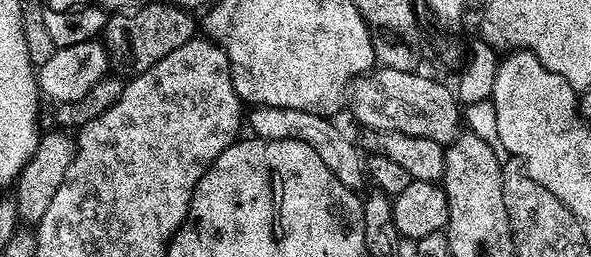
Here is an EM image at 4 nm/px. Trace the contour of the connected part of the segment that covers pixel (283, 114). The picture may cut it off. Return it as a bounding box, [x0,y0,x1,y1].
[247,105,367,191]

